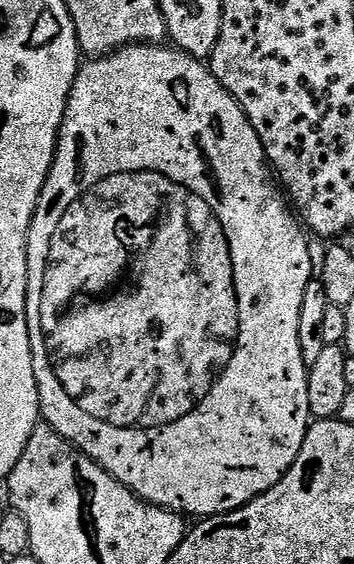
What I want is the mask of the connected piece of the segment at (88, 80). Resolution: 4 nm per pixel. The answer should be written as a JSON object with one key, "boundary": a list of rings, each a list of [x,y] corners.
{"boundary":[[[134,43],[128,47],[121,47],[118,51],[112,51],[110,55],[90,58],[86,63],[89,64],[86,67],[84,64],[78,70],[69,94],[69,102],[65,105],[65,114],[61,116],[61,132],[57,138],[55,157],[51,169],[47,173],[43,193],[39,193],[39,201],[53,201],[55,197],[59,199],[63,191],[75,195],[76,191],[82,192],[83,188],[88,187],[101,176],[110,175],[115,170],[126,170],[128,168],[159,169],[161,172],[173,176],[175,185],[183,182],[188,184],[188,188],[192,189],[193,192],[201,192],[201,195],[209,200],[213,208],[216,208],[216,216],[223,221],[223,226],[229,231],[230,243],[232,244],[231,257],[235,261],[238,288],[241,291],[240,348],[236,351],[236,358],[233,358],[232,367],[229,367],[228,374],[224,374],[224,378],[222,378],[221,387],[216,387],[213,396],[208,401],[203,401],[201,405],[191,405],[189,415],[179,415],[179,417],[175,417],[171,421],[163,421],[163,423],[151,417],[144,432],[137,431],[137,429],[117,431],[117,427],[105,427],[105,423],[97,423],[97,419],[89,419],[89,415],[85,415],[85,411],[77,411],[77,407],[73,407],[73,403],[69,403],[69,395],[65,395],[65,391],[61,391],[57,379],[53,379],[53,371],[49,371],[49,363],[45,363],[45,343],[41,343],[41,323],[45,319],[43,317],[45,306],[42,302],[42,274],[47,266],[46,254],[49,241],[43,241],[41,233],[33,233],[31,229],[27,229],[27,329],[31,337],[31,353],[35,365],[35,385],[39,389],[41,419],[55,433],[62,435],[72,447],[77,447],[87,457],[91,457],[91,461],[98,463],[104,471],[111,473],[111,477],[115,477],[127,489],[134,491],[145,503],[153,503],[157,507],[166,507],[168,511],[180,511],[186,517],[192,517],[192,515],[197,515],[196,517],[226,515],[228,511],[234,511],[243,505],[247,505],[256,495],[267,493],[267,489],[274,487],[287,473],[287,469],[291,469],[295,457],[299,457],[299,449],[303,449],[303,441],[309,432],[311,422],[309,406],[307,405],[309,369],[303,361],[303,349],[299,349],[299,309],[303,309],[303,293],[315,277],[315,259],[313,263],[313,255],[309,252],[309,243],[305,240],[306,232],[303,230],[290,200],[283,194],[282,188],[265,158],[265,150],[259,141],[259,133],[255,133],[251,121],[247,121],[241,106],[233,100],[231,93],[227,93],[227,89],[223,89],[221,82],[214,77],[212,71],[202,60],[191,57],[187,52],[178,51],[169,45]]]}

